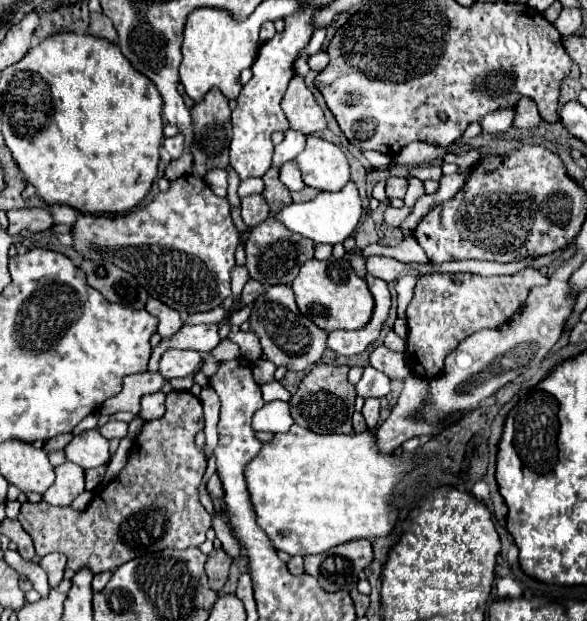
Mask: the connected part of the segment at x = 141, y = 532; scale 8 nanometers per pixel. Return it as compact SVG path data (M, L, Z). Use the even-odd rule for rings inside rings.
M172 390L166 396L166 414L158 420L144 422L134 440L126 468L84 512L76 512L70 506L50 506L46 502L22 504L18 522L30 534L36 554L66 554L68 564L64 578L70 580L84 566L98 574L114 570L148 552L200 546L212 526L210 514L202 506L198 492L206 472L206 458L194 444L200 430L204 430L200 400L190 392Z

